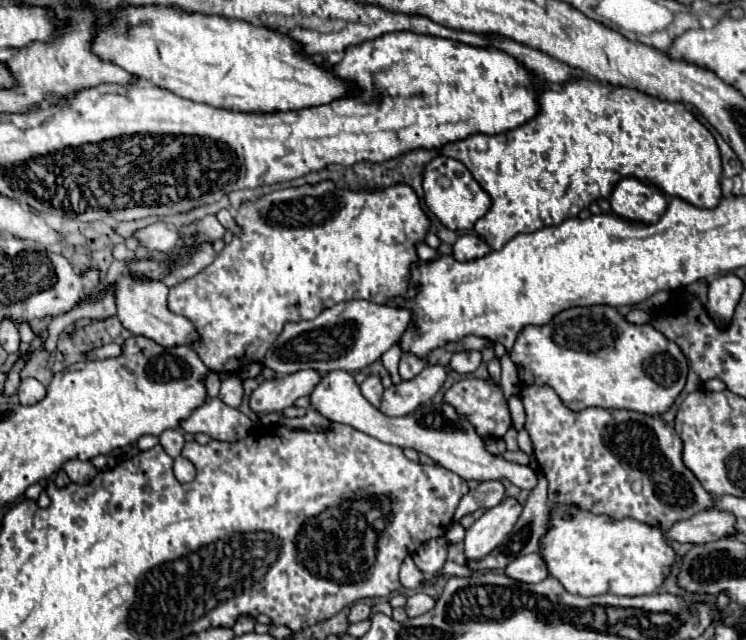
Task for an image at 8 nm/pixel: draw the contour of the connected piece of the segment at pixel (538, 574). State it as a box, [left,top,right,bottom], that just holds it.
[505,553,547,583]

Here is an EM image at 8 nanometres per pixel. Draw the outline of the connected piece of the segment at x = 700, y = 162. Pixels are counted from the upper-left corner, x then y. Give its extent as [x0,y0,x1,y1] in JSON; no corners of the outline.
[441,77,721,249]

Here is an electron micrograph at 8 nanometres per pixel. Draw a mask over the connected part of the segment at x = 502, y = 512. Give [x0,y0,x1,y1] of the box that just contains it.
[465,497,523,559]

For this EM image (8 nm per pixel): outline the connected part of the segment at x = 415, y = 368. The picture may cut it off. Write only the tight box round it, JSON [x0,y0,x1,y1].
[399,353,425,379]

